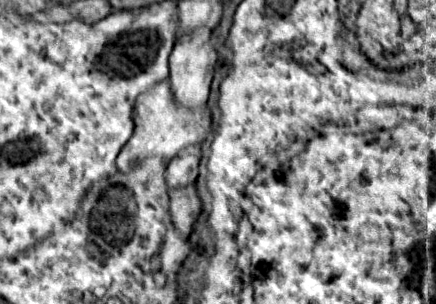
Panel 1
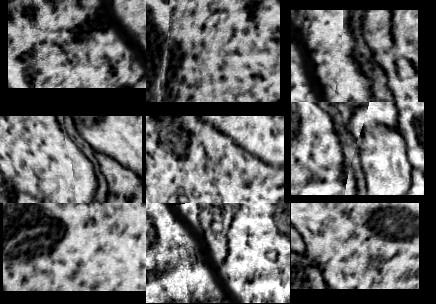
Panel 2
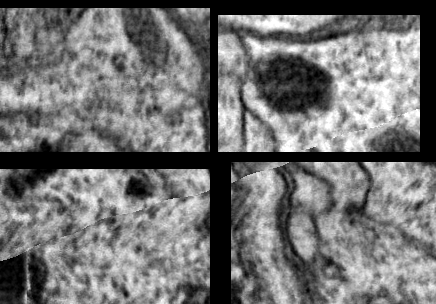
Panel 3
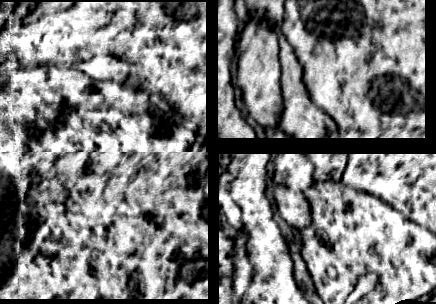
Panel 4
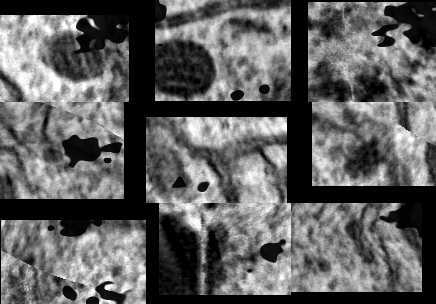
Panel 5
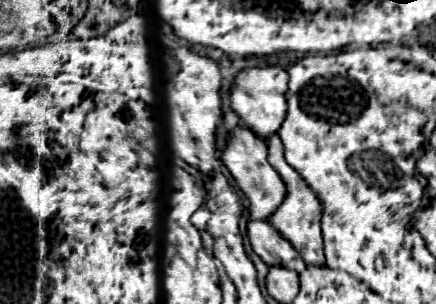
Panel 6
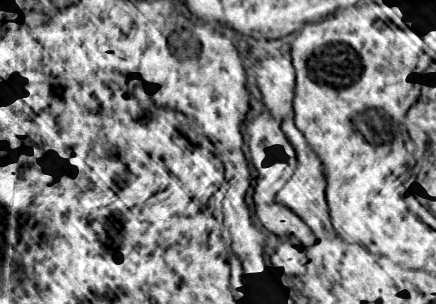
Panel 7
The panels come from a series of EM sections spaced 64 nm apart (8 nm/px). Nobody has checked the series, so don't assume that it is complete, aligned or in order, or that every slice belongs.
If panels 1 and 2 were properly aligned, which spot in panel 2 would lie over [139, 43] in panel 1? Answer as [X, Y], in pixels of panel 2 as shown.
[14, 216]

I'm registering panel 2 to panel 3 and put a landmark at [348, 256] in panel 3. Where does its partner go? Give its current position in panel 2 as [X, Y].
[157, 154]

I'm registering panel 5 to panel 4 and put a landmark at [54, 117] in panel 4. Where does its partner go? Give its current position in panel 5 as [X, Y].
[397, 76]

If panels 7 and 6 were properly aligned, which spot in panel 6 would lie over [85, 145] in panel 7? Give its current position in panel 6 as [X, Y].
[117, 151]

